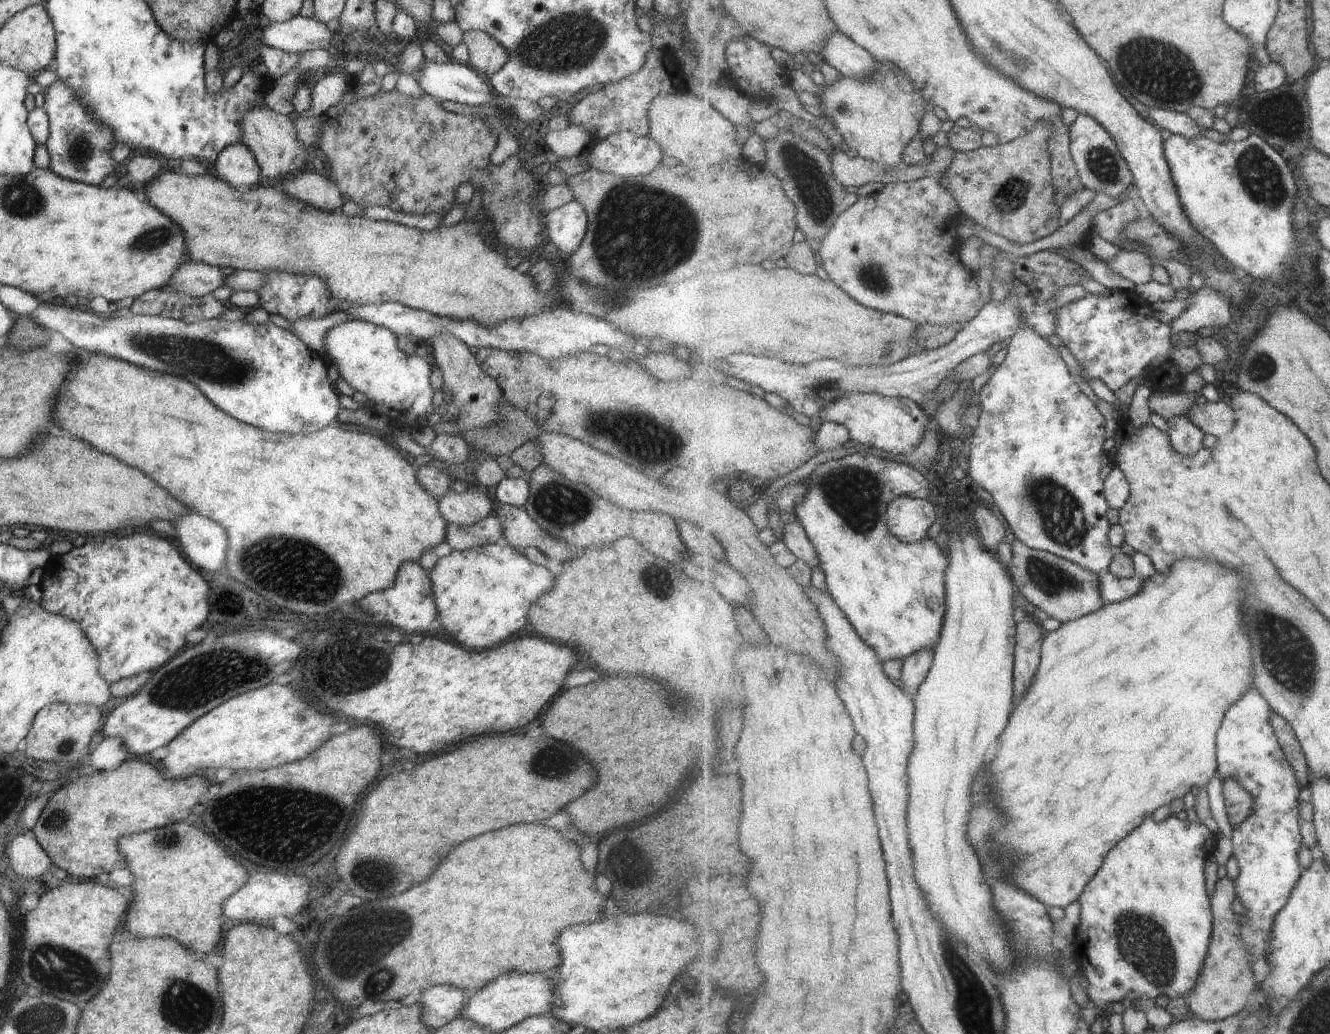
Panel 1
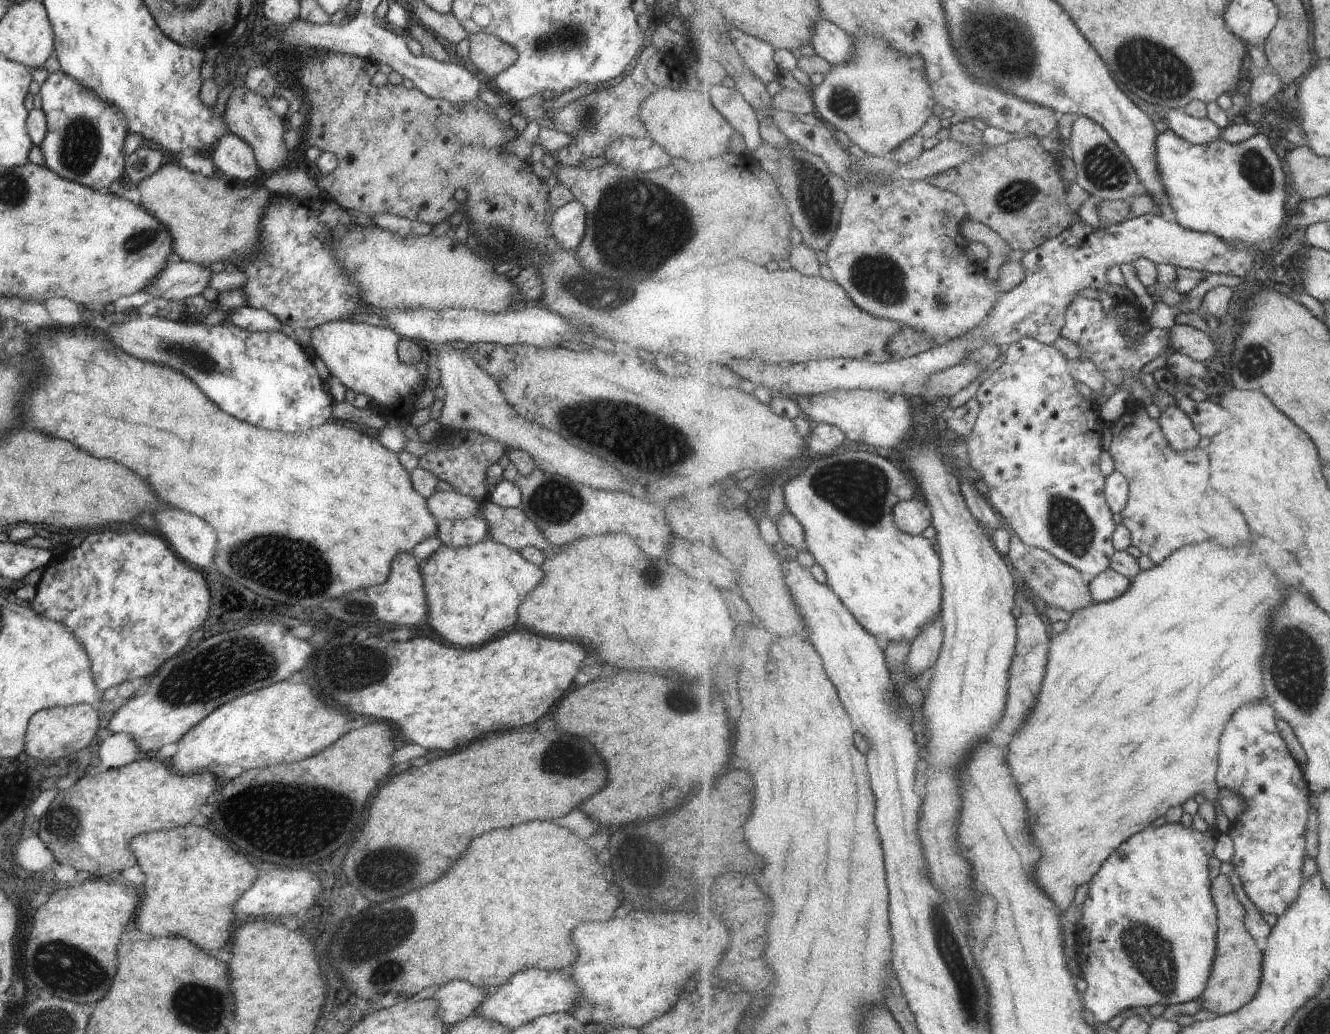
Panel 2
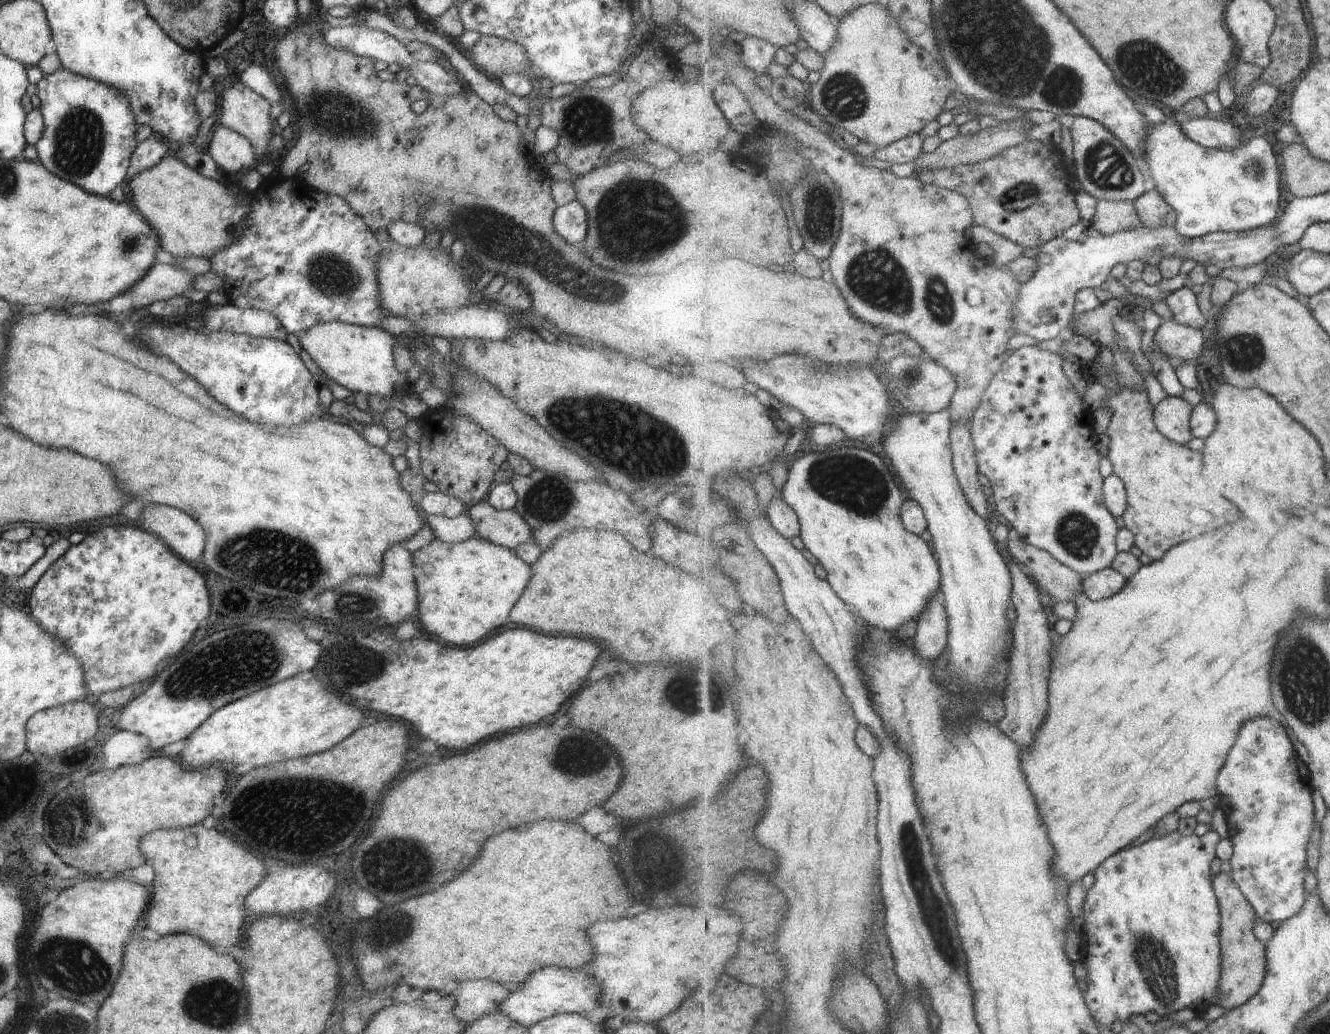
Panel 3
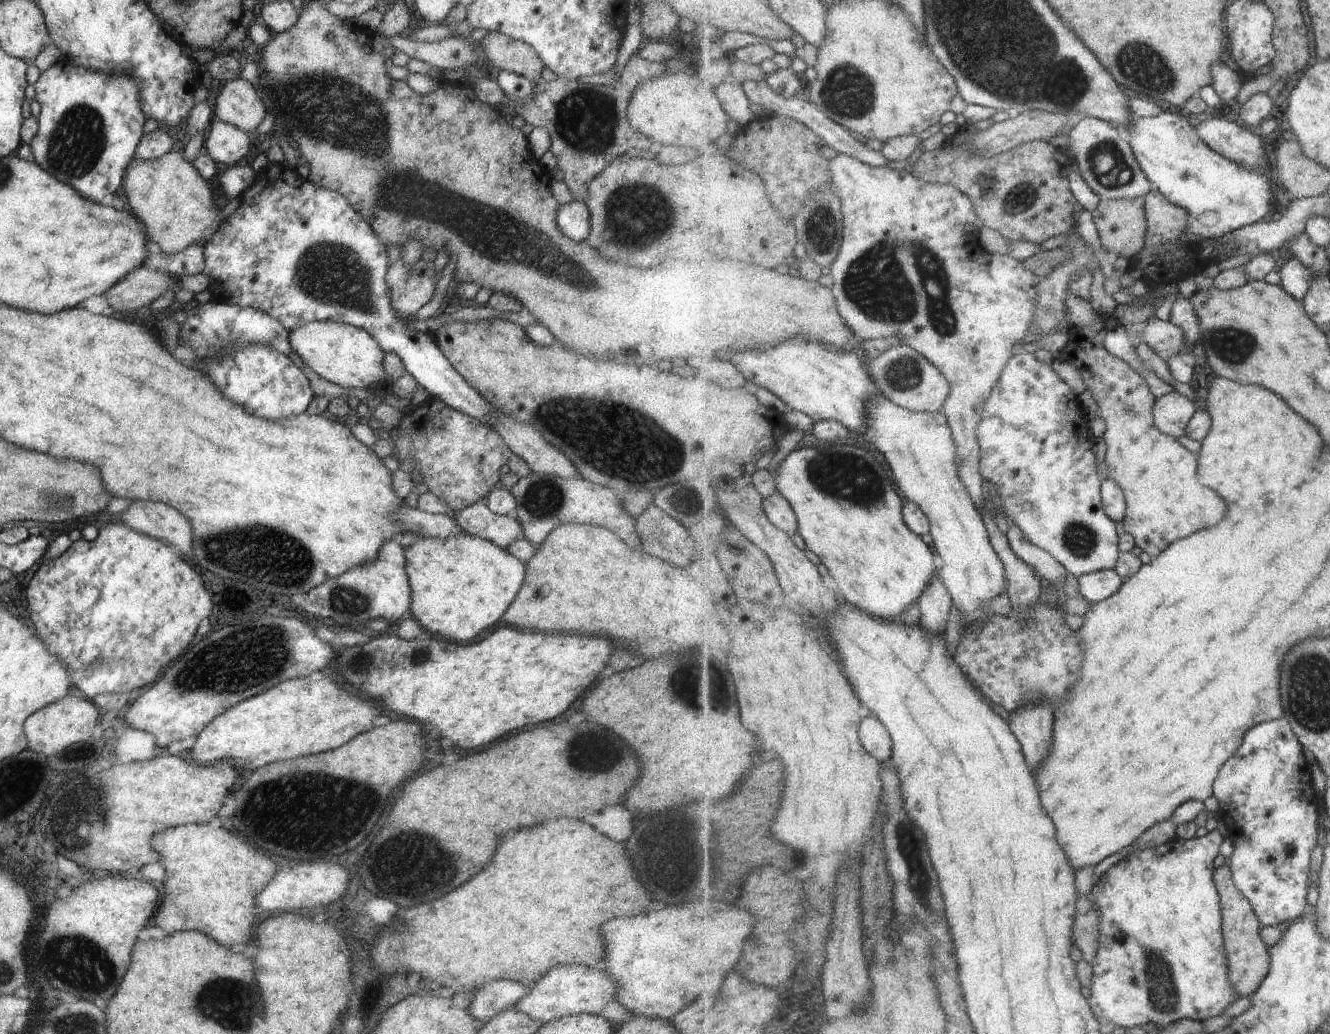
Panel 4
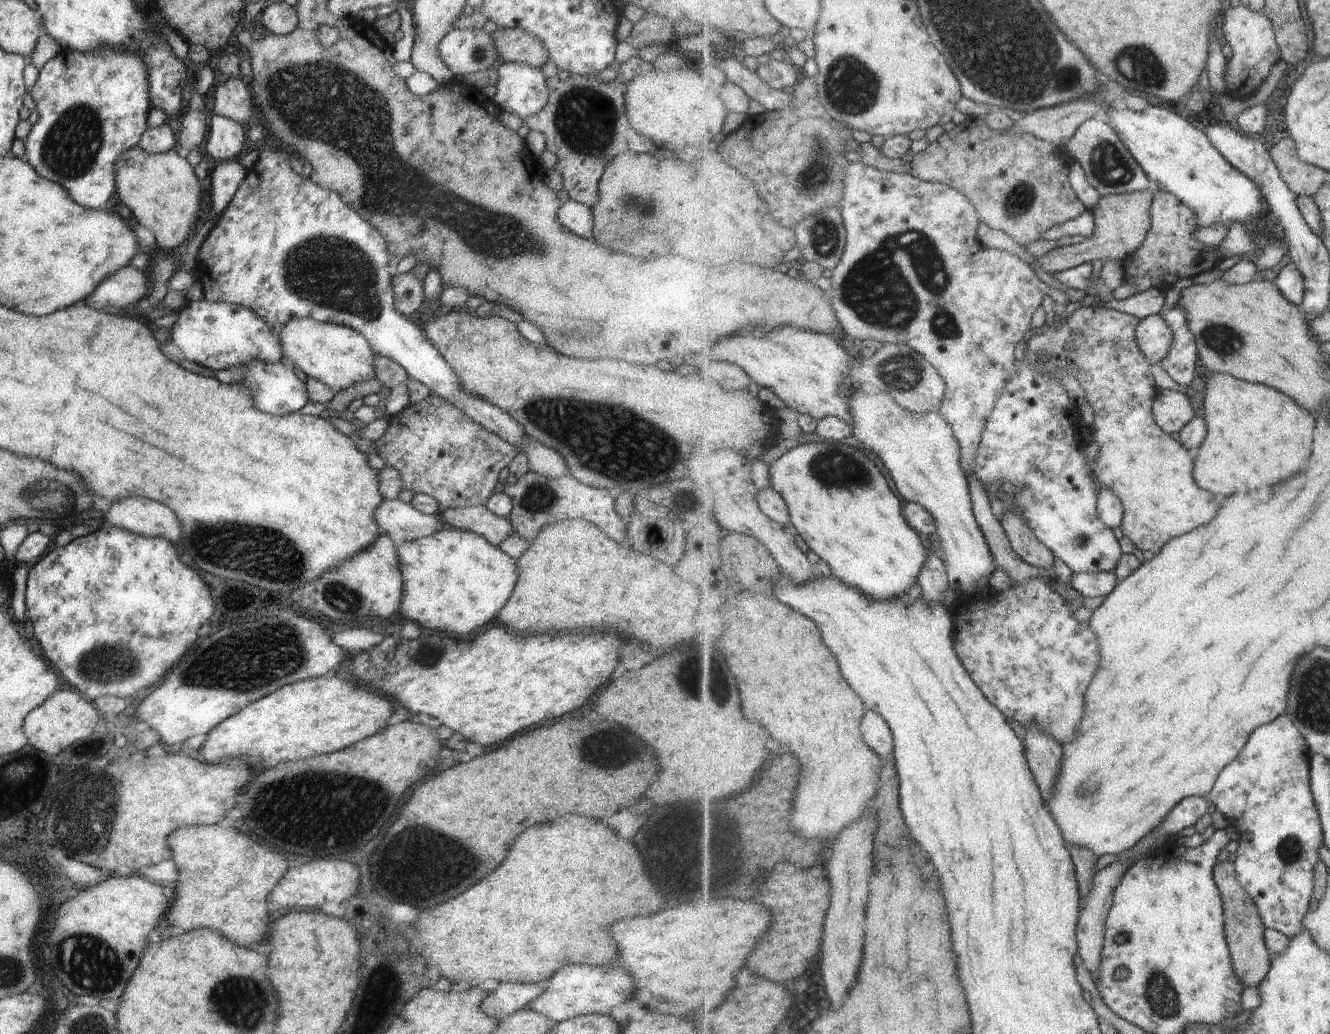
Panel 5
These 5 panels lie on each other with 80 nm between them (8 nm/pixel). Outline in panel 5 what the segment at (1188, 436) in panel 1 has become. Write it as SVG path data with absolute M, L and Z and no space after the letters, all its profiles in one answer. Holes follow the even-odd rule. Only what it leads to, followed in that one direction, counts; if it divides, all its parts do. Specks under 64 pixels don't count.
M1159 388L1153 408L1157 424L1169 434L1180 433L1195 418L1189 398L1177 390Z

